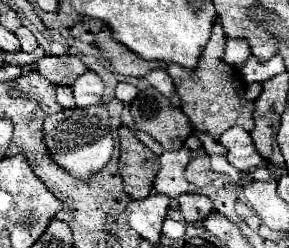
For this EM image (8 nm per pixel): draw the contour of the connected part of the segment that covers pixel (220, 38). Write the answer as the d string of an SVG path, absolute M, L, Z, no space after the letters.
M214 21L210 41L206 43L206 47L202 51L196 69L184 69L182 65L174 65L174 63L166 65L166 71L174 79L176 91L180 93L182 111L188 115L192 127L198 131L206 131L214 139L218 139L226 129L230 129L234 125L240 125L246 131L252 131L252 127L254 127L254 119L252 119L254 103L246 101L246 97L244 97L246 87L240 79L240 73L236 67L230 67L222 61L224 41L226 41L226 37L224 37L222 25L220 23L216 25L216 21Z

